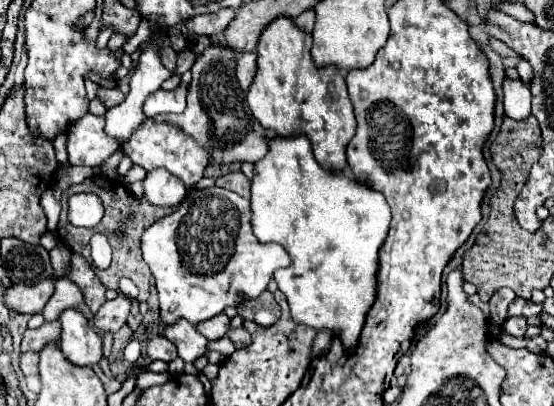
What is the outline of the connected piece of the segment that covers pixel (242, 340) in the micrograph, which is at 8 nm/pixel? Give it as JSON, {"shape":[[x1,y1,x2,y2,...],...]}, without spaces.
{"shape":[[244,327,230,329,230,331,228,331,228,337,232,339,232,343,234,343,234,347,236,347,236,349,246,347,248,343,252,343,252,337,250,337,250,333,248,333]]}

